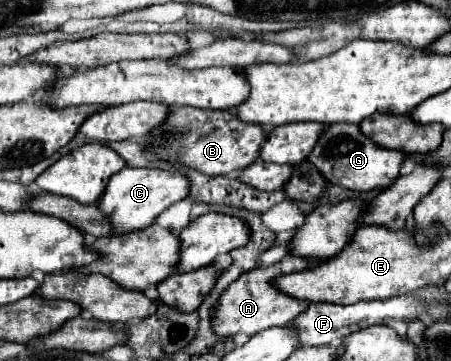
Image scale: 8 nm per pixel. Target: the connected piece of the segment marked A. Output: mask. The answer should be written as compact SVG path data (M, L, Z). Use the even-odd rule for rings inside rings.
M287 255L283 261L279 261L275 265L255 267L255 269L243 273L237 281L233 281L227 287L227 291L223 291L223 295L219 299L219 305L215 307L215 331L219 335L237 335L237 333L255 335L263 329L277 327L277 325L287 325L287 323L295 321L297 315L301 315L303 311L309 309L309 303L299 301L299 299L283 293L271 281L275 277L281 277L281 275L287 275L287 273L311 269L315 265L319 265L319 259L305 259L305 257L297 257L297 255Z

